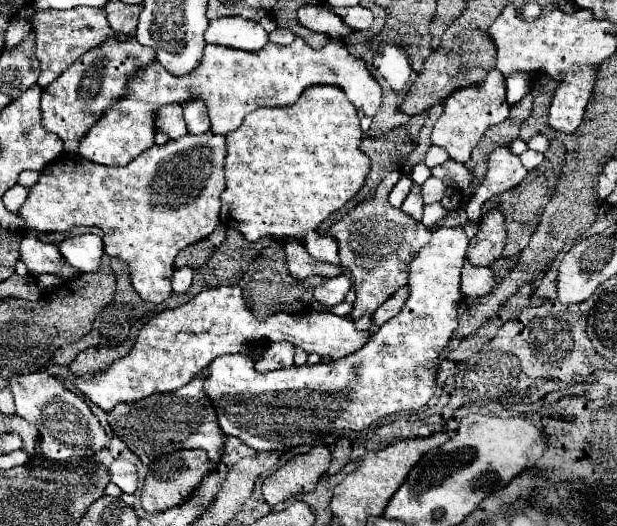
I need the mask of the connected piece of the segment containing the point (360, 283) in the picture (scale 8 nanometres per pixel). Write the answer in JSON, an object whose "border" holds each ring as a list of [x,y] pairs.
{"border":[[[391,171],[375,189],[373,197],[365,199],[357,209],[353,209],[353,213],[349,211],[335,225],[323,231],[325,235],[335,237],[339,245],[341,261],[349,261],[347,269],[349,269],[353,287],[357,291],[357,301],[355,301],[351,319],[357,319],[365,313],[375,313],[377,307],[385,303],[399,287],[407,285],[405,275],[407,275],[409,261],[397,261],[397,259],[411,259],[413,253],[419,253],[419,249],[423,245],[429,245],[431,240],[433,232],[425,231],[423,225],[417,225],[415,221],[411,221],[411,217],[407,217],[401,209],[395,209],[389,205],[387,189],[391,191],[393,185],[399,181],[399,177],[401,177],[399,171]]]}

